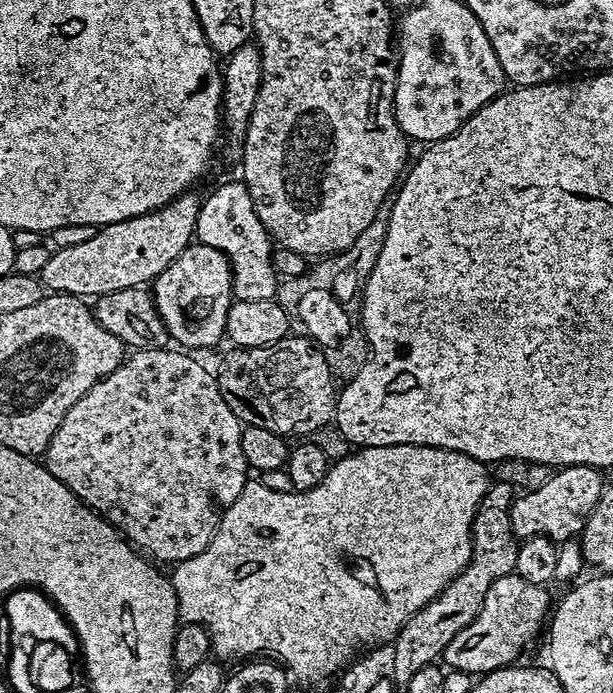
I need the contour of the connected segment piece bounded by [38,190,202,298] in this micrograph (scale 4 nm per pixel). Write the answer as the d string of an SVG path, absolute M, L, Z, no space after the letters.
M185 190L152 212L105 224L90 242L56 248L38 269L38 279L49 293L81 298L99 298L118 290L151 285L193 243L201 203L199 195Z

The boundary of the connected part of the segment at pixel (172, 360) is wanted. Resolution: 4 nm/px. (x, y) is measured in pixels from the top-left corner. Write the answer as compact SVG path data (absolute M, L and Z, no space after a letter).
M153 351L151 353L152 361L149 362L148 368L141 370L140 381L133 388L122 389L117 396L110 397L105 404L100 404L93 412L86 413L84 421L73 432L65 431L54 437L46 453L46 467L48 472L54 474L54 478L61 480L86 507L92 508L109 524L114 525L117 532L141 553L147 554L153 561L179 562L186 558L194 558L194 554L202 554L202 550L206 550L206 546L210 546L222 514L226 514L226 510L234 502L234 498L238 498L238 494L242 494L245 484L249 483L250 469L242 454L242 438L240 437L242 421L236 417L235 410L231 408L233 405L230 403L229 397L222 391L217 377L213 373L211 376L198 361L190 357L187 351L172 351Z

